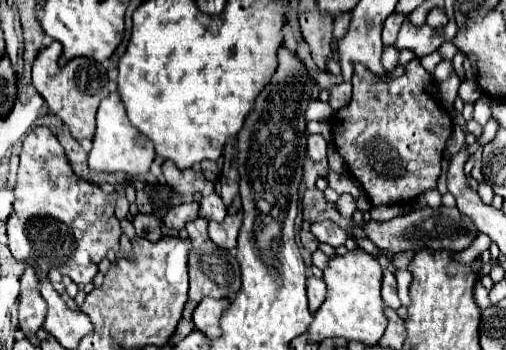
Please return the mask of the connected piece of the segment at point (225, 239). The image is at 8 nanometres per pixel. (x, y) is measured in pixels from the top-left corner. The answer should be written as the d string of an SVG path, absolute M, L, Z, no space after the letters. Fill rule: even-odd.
M238 211L236 215L228 215L220 223L218 221L210 221L208 235L212 237L212 241L218 247L222 247L222 249L234 249L240 225L242 225L242 211Z

